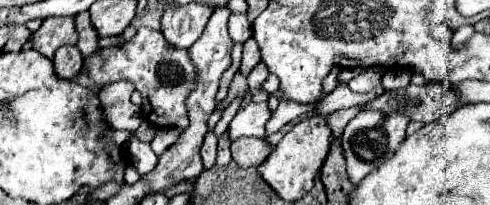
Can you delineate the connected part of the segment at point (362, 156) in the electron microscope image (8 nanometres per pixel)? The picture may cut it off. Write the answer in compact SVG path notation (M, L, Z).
M361 110L347 126L341 136L341 146L347 160L347 174L353 184L361 182L367 174L371 174L379 164L395 154L399 144L405 140L405 128L411 120L403 114L381 114L379 110Z

